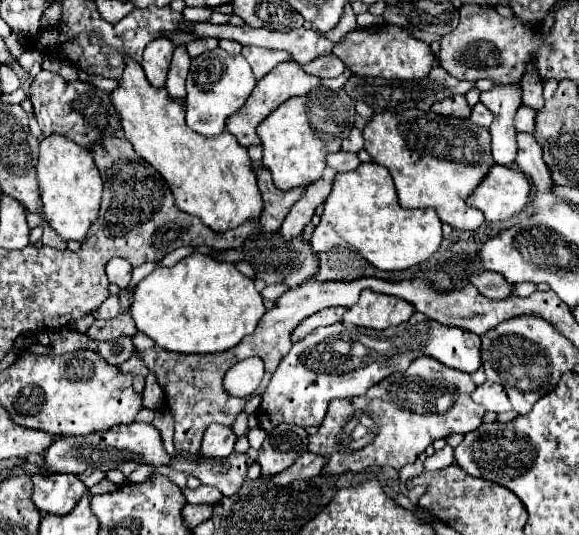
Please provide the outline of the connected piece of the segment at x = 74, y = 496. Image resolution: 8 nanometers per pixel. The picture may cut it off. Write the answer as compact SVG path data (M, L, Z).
M34 475L34 495L32 501L42 513L52 515L68 515L82 495L90 493L90 489L76 475Z

